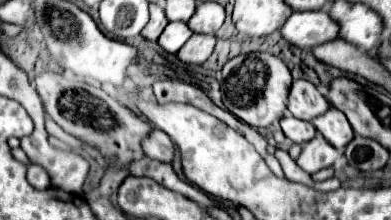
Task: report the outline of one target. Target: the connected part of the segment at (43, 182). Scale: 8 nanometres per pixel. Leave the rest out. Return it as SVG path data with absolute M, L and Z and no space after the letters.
M31 164L31 166L29 166L27 180L29 180L29 184L35 186L37 190L47 190L47 188L51 186L47 172L45 172L41 166L37 166L37 164Z

